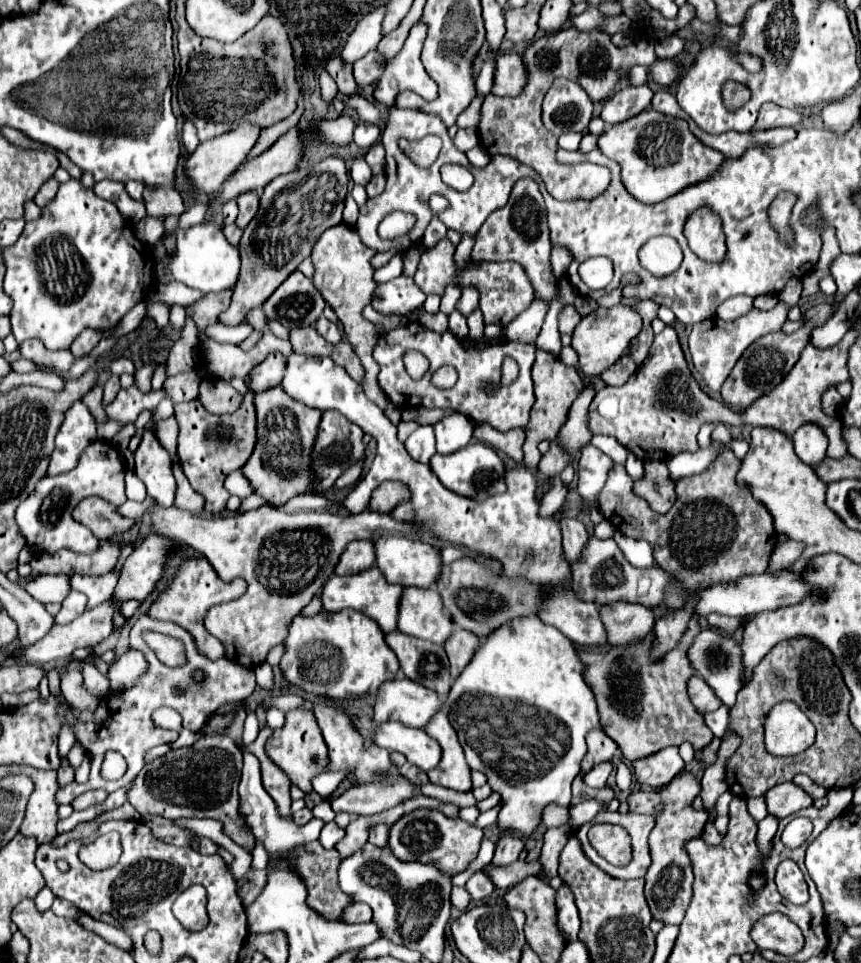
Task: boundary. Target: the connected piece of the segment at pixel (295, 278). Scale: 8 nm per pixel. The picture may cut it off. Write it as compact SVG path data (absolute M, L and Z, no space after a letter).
M298 269L290 273L288 279L262 305L268 319L274 319L288 329L314 325L324 307L326 301L318 289Z

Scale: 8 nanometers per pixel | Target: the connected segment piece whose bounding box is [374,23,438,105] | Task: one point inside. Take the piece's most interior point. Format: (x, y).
(405, 71)

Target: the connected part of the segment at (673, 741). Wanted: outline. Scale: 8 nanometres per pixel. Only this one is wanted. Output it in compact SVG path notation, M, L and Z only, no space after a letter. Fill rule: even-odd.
M692 615L688 631L680 643L658 663L650 661L652 639L638 643L638 647L610 647L608 651L580 651L586 663L586 681L594 687L602 729L614 739L622 755L632 763L650 757L664 747L678 747L688 741L696 749L704 749L712 739L712 731L706 727L704 717L696 711L688 697L686 683L694 675L688 661L688 649L698 635L698 615Z

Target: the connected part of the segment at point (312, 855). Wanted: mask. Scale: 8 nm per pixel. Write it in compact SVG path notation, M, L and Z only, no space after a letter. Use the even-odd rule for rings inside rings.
M312 841L302 847L294 847L286 857L282 855L282 859L288 859L290 867L294 867L294 873L298 873L298 877L302 877L302 881L308 889L308 897L306 897L308 907L314 909L318 915L322 915L328 921L342 921L344 909L348 905L352 905L354 901L338 885L338 867L342 861L340 853L336 849L324 849L320 845L320 841Z

